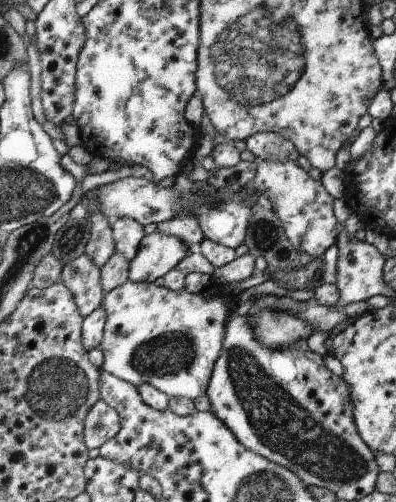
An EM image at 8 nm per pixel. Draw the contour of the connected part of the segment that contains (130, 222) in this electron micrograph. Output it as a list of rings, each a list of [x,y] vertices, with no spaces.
[[[134,219],[111,220],[116,252],[124,255],[129,262],[137,255],[141,240],[145,237],[144,227]]]

